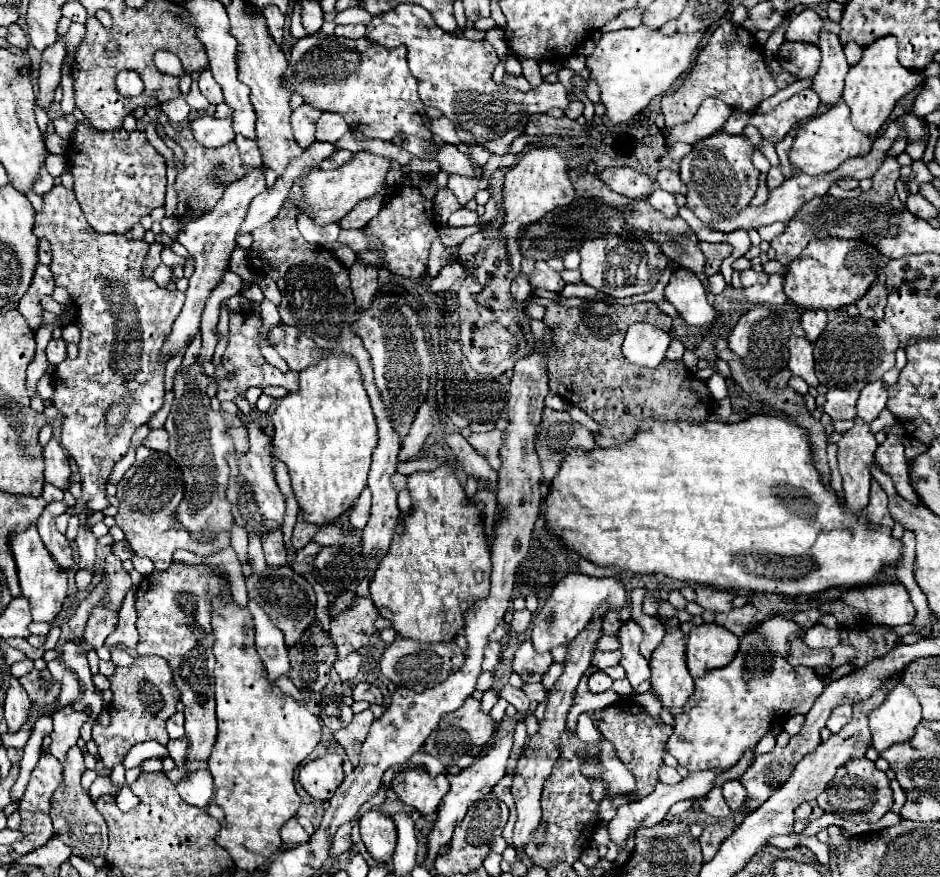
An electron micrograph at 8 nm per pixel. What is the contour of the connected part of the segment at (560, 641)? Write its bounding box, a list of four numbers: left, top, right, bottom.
[531,574,625,652]

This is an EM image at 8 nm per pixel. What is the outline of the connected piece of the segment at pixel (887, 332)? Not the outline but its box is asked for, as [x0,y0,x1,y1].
[813,316,895,390]

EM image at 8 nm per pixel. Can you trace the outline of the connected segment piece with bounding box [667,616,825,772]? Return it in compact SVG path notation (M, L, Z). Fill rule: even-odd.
M771 616L741 638L739 652L731 664L695 680L695 692L683 706L683 712L675 716L673 734L667 740L667 752L677 758L679 766L689 772L723 772L735 766L743 752L753 748L775 720L783 722L811 710L825 686L811 668L787 664L787 640L793 632L801 632L795 622Z

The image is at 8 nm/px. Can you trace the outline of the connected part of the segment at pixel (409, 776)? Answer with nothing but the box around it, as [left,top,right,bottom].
[391,770,449,816]

